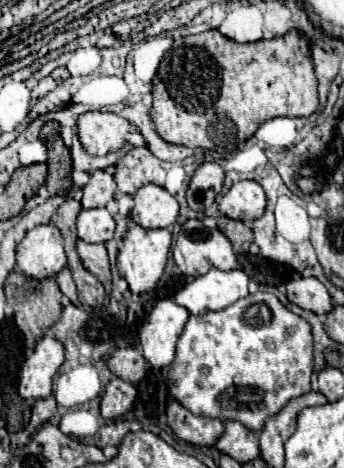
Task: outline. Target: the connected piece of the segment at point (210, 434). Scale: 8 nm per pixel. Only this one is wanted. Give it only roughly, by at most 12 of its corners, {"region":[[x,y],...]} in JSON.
{"region":[[175,400],[167,424],[175,436],[213,446],[221,420],[195,416]]}

